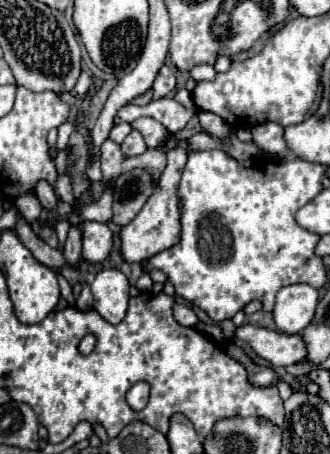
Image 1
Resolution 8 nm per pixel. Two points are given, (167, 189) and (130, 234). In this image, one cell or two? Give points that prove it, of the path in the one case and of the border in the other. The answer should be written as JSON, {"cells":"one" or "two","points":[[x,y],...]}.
{"cells":"one","points":[[143,227],[132,235]]}

